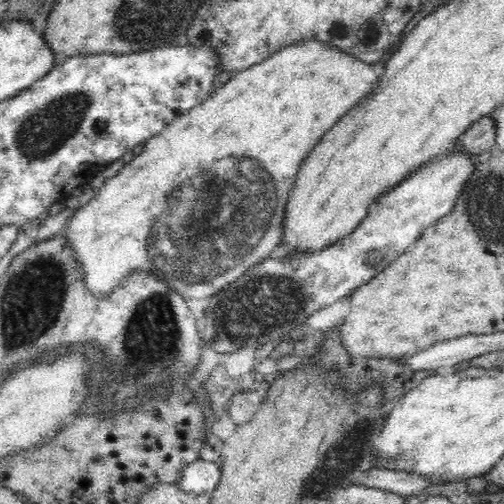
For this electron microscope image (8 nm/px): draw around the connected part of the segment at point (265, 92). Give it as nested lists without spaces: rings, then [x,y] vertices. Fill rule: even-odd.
[[[314,40],[302,42],[298,46],[288,46],[286,50],[279,50],[264,62],[259,62],[246,70],[242,70],[242,72],[238,72],[238,74],[232,75],[225,84],[213,90],[206,100],[173,120],[166,126],[165,130],[162,130],[162,133],[149,138],[140,154],[134,155],[133,159],[125,164],[118,174],[107,178],[104,184],[97,188],[92,199],[80,207],[71,218],[68,218],[58,235],[65,236],[67,245],[72,249],[73,257],[79,262],[86,290],[96,298],[106,298],[108,294],[112,294],[122,284],[122,280],[130,272],[142,270],[142,272],[147,272],[152,276],[158,276],[158,280],[166,282],[172,290],[176,290],[184,298],[206,298],[206,296],[216,294],[220,288],[228,286],[230,282],[238,280],[250,266],[256,265],[262,258],[265,259],[277,253],[279,245],[282,243],[282,236],[284,236],[284,229],[282,228],[284,228],[288,198],[294,190],[294,182],[296,182],[302,160],[316,148],[318,142],[322,140],[322,136],[328,133],[332,126],[336,126],[340,116],[348,114],[370,92],[374,92],[379,79],[370,64],[354,58],[351,54],[330,50],[322,42],[314,42]]]

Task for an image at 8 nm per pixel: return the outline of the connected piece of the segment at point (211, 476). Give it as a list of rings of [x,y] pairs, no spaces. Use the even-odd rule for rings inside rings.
[[[198,460],[180,472],[180,478],[175,484],[178,488],[183,488],[186,494],[211,494],[220,478],[222,478],[220,462]]]

